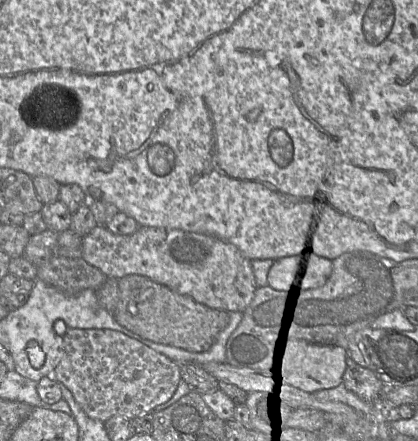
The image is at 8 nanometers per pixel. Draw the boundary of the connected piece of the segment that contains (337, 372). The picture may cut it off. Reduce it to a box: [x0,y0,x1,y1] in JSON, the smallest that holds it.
[275,343,348,393]

